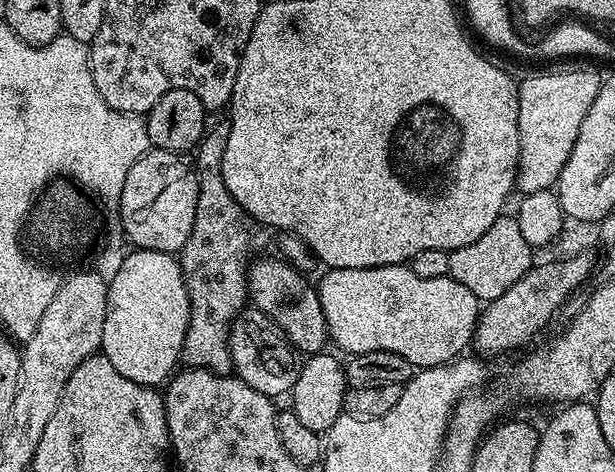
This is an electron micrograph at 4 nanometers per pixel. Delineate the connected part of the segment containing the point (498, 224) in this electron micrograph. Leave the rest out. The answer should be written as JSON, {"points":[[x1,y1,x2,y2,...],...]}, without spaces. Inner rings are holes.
{"points":[[504,215,498,217,474,243,465,243,465,247,450,250,449,276,457,283,461,283,468,291,477,295,480,303,486,303,505,295,521,275,530,271,533,264,533,247,525,243,525,235,521,235,521,227,515,222,514,216]]}

